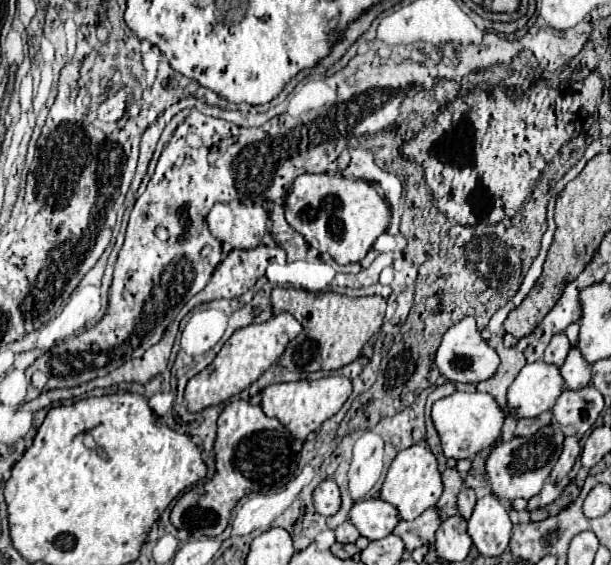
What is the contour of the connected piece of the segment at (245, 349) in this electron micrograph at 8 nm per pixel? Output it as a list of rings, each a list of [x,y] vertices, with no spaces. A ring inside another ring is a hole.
[[[291,313],[273,315],[265,323],[253,323],[237,329],[221,347],[211,365],[189,379],[185,387],[185,405],[191,413],[203,411],[205,407],[225,403],[229,397],[239,395],[251,383],[255,383],[285,351],[287,343],[301,333],[301,323]]]

